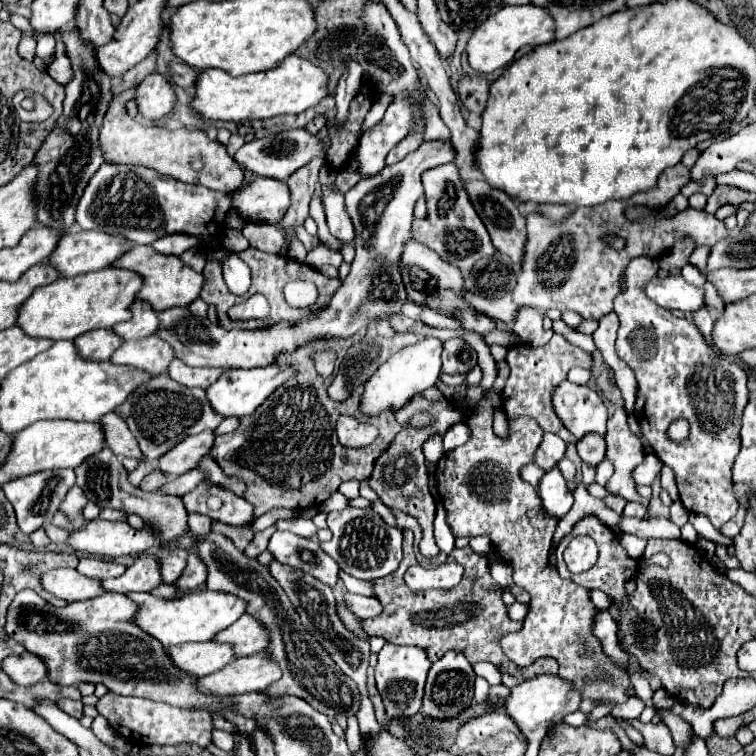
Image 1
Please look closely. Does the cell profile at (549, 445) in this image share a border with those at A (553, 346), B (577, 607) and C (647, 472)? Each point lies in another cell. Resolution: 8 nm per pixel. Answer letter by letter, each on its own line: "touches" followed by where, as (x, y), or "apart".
A: touches (558, 436)
B: touches (536, 448)
C: apart

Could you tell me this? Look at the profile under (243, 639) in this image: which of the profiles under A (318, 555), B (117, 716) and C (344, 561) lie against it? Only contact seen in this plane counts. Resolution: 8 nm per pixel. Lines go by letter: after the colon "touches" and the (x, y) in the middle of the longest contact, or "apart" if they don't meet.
A: apart
B: apart
C: apart

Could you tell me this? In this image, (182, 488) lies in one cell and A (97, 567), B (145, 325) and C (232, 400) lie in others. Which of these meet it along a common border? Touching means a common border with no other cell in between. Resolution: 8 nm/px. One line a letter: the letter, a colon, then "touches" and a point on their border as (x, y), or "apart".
A: apart
B: apart
C: apart

